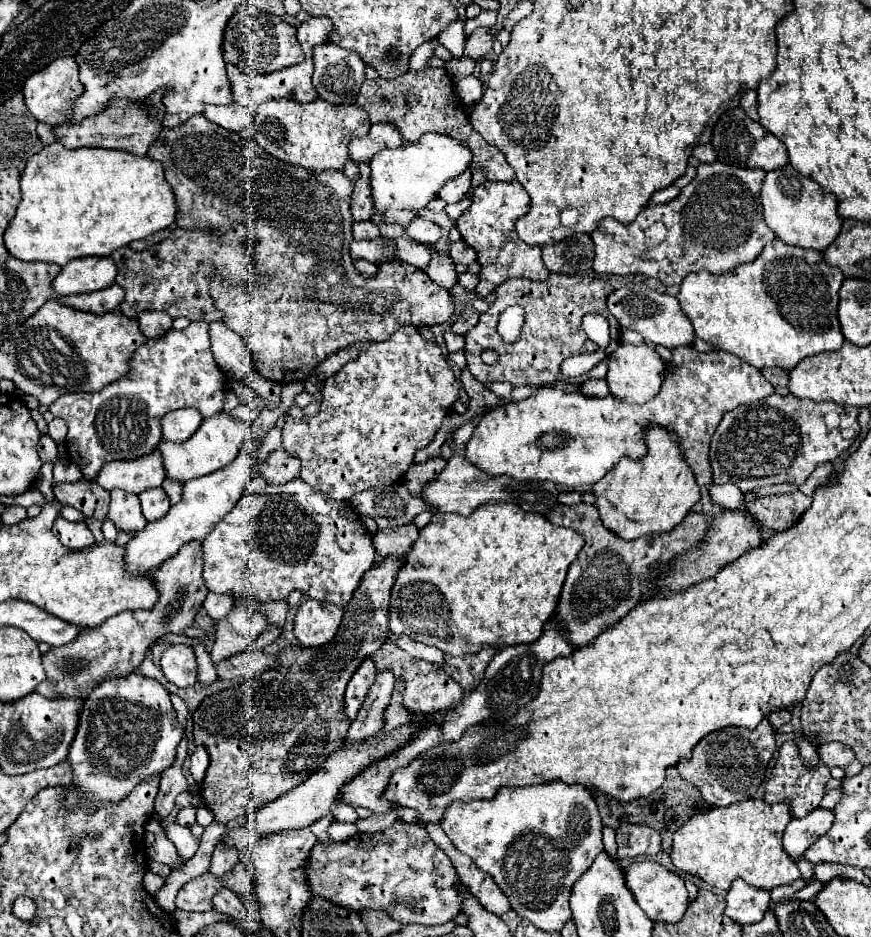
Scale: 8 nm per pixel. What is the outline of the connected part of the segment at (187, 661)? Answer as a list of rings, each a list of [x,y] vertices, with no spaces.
[[[171,645],[161,657],[165,677],[177,687],[191,687],[197,683],[195,651],[189,645]]]

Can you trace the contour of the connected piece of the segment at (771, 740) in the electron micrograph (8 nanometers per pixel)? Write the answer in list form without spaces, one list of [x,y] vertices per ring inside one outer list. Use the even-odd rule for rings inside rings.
[[[765,717],[753,731],[727,727],[727,729],[709,733],[693,749],[691,759],[681,761],[677,765],[677,771],[687,783],[699,789],[705,803],[709,803],[711,807],[727,807],[731,803],[755,797],[759,785],[765,779],[765,769],[775,749],[777,749],[775,731]]]

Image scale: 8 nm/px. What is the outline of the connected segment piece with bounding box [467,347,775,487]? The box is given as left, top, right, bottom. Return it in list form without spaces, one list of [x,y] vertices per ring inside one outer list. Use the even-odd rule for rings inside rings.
[[[677,347],[673,349],[673,363],[669,365],[669,373],[659,389],[659,393],[643,403],[643,405],[627,405],[625,401],[615,401],[611,393],[607,397],[585,397],[583,393],[563,393],[553,387],[541,387],[535,395],[509,403],[505,407],[493,409],[483,415],[477,425],[473,437],[467,443],[467,459],[473,465],[479,465],[489,475],[509,475],[519,481],[553,481],[555,485],[577,487],[577,485],[593,485],[601,477],[605,477],[613,465],[619,463],[621,457],[641,459],[647,455],[645,431],[647,427],[661,427],[673,433],[679,441],[681,453],[695,473],[697,485],[711,483],[711,465],[709,465],[709,441],[723,419],[723,413],[739,407],[753,405],[763,397],[775,393],[775,387],[761,375],[757,367],[751,367],[743,359],[725,353],[699,353],[693,347]]]

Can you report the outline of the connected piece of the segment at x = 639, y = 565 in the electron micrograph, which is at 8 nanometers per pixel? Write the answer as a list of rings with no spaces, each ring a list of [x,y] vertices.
[[[557,505],[555,509],[551,509],[551,513],[545,513],[545,517],[555,525],[579,531],[585,539],[583,549],[569,567],[555,613],[555,619],[559,619],[567,627],[567,639],[573,647],[591,643],[607,627],[619,623],[637,603],[641,603],[641,599],[647,599],[653,591],[653,581],[657,579],[659,571],[667,569],[669,561],[679,553],[685,553],[701,543],[711,523],[711,517],[703,513],[687,513],[687,517],[671,533],[655,533],[627,543],[603,527],[595,505]]]

